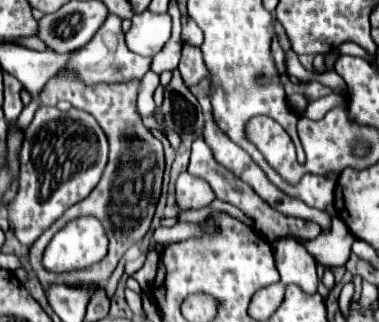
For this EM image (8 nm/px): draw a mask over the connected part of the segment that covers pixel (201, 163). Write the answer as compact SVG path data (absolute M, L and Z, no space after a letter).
M197 137L195 141L193 141L193 149L191 149L191 163L189 163L189 173L193 175L193 177L199 177L199 179L203 179L203 181L207 181L209 183L209 187L213 189L213 193L215 193L215 197L217 199L221 199L221 201L225 201L225 203L231 203L231 205L235 205L235 207L239 207L247 217L251 217L253 221L255 221L255 231L259 231L267 241L275 241L275 239L281 239L281 237L285 237L285 235L289 235L289 233L293 233L293 235L299 235L299 237L303 237L303 239L315 239L319 233L321 233L321 227L317 225L317 223L313 223L313 221L305 221L305 219L295 219L295 217L287 217L287 215L283 215L283 213L279 213L279 211L275 211L275 209L271 209L271 205L269 203L265 203L247 183L243 183L243 181L239 181L231 171L227 171L225 167L221 167L215 159L213 159L213 155L211 155L211 149L207 147L207 143L203 141L203 137Z

